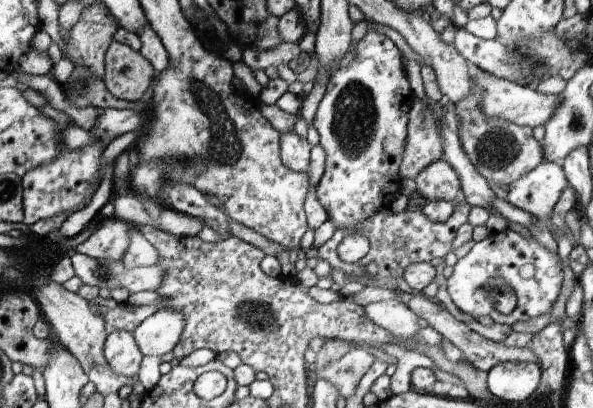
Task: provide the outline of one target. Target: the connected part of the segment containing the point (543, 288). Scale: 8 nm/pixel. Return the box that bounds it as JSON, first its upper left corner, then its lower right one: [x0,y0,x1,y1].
[446,227,563,326]

